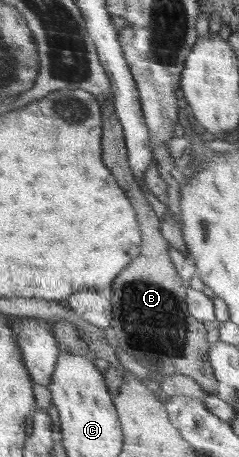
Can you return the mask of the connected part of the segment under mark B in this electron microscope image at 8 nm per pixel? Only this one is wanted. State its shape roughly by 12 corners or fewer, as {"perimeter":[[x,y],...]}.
{"perimeter":[[116,103],[105,161],[138,211],[142,254],[118,277],[119,347],[220,393],[207,323],[134,175]]}

